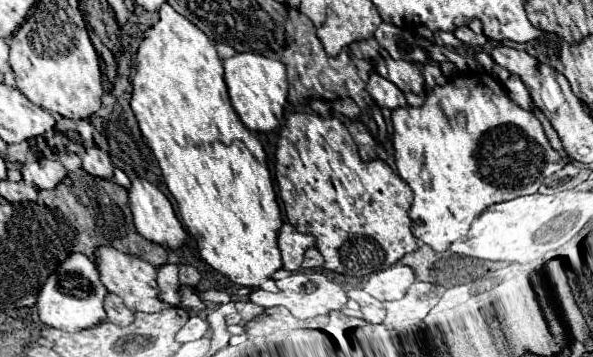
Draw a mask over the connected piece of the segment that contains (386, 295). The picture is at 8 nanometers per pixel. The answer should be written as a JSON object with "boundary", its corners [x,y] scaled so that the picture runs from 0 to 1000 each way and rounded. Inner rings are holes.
{"boundary":[[[666,737],[646,759],[629,765],[612,810],[639,843],[666,843],[676,838],[696,793],[700,793],[696,754],[690,742]]]}

